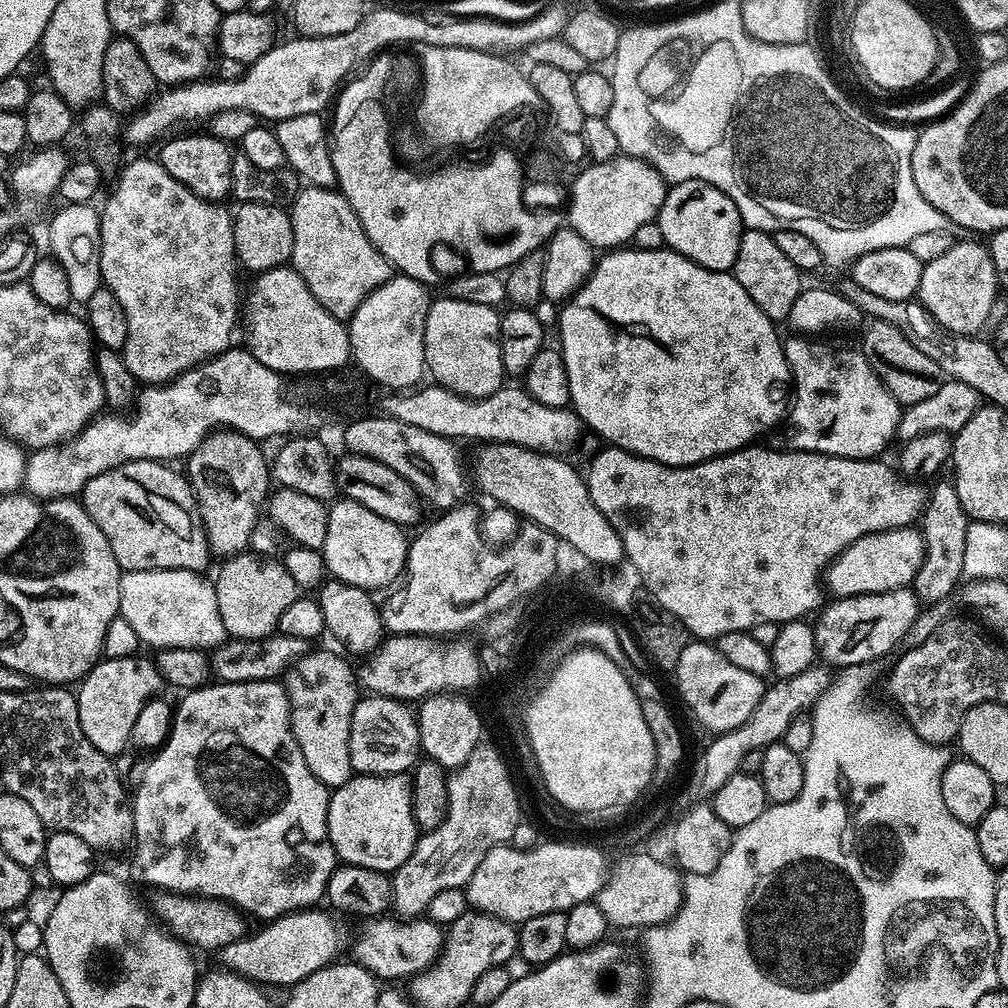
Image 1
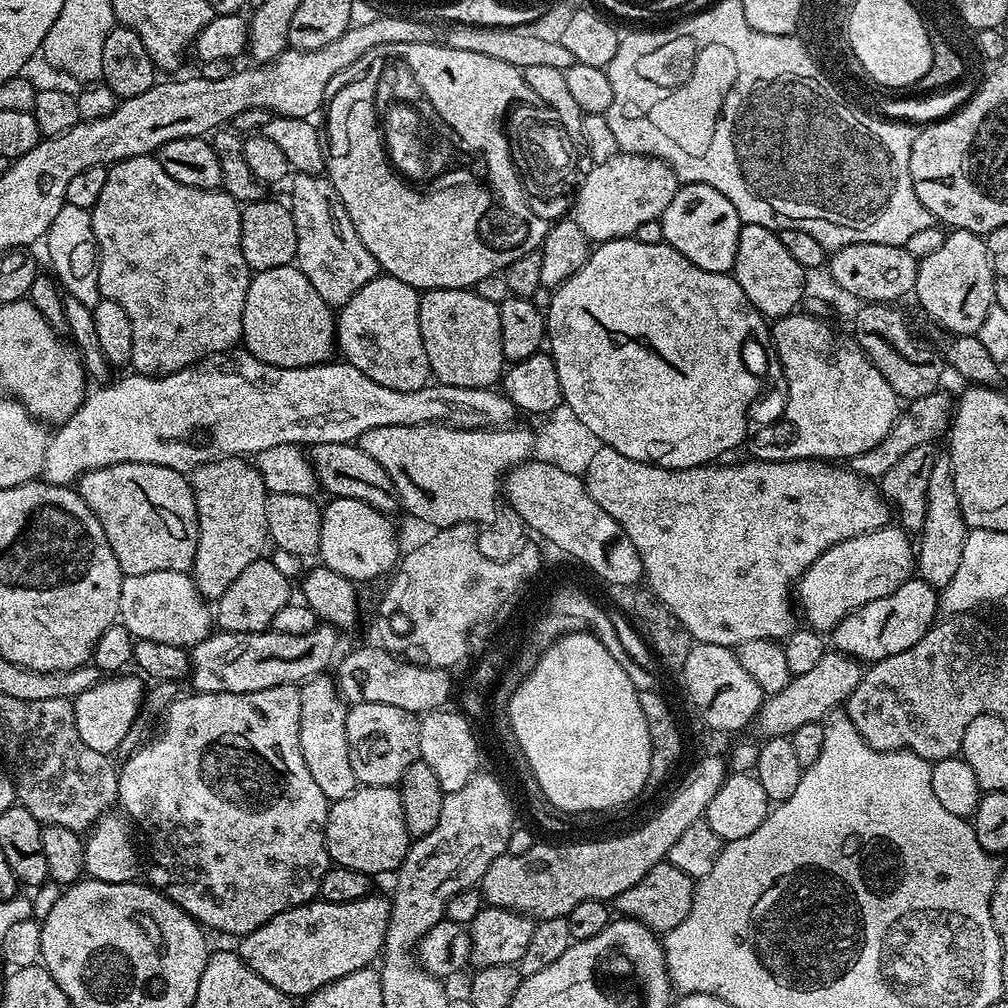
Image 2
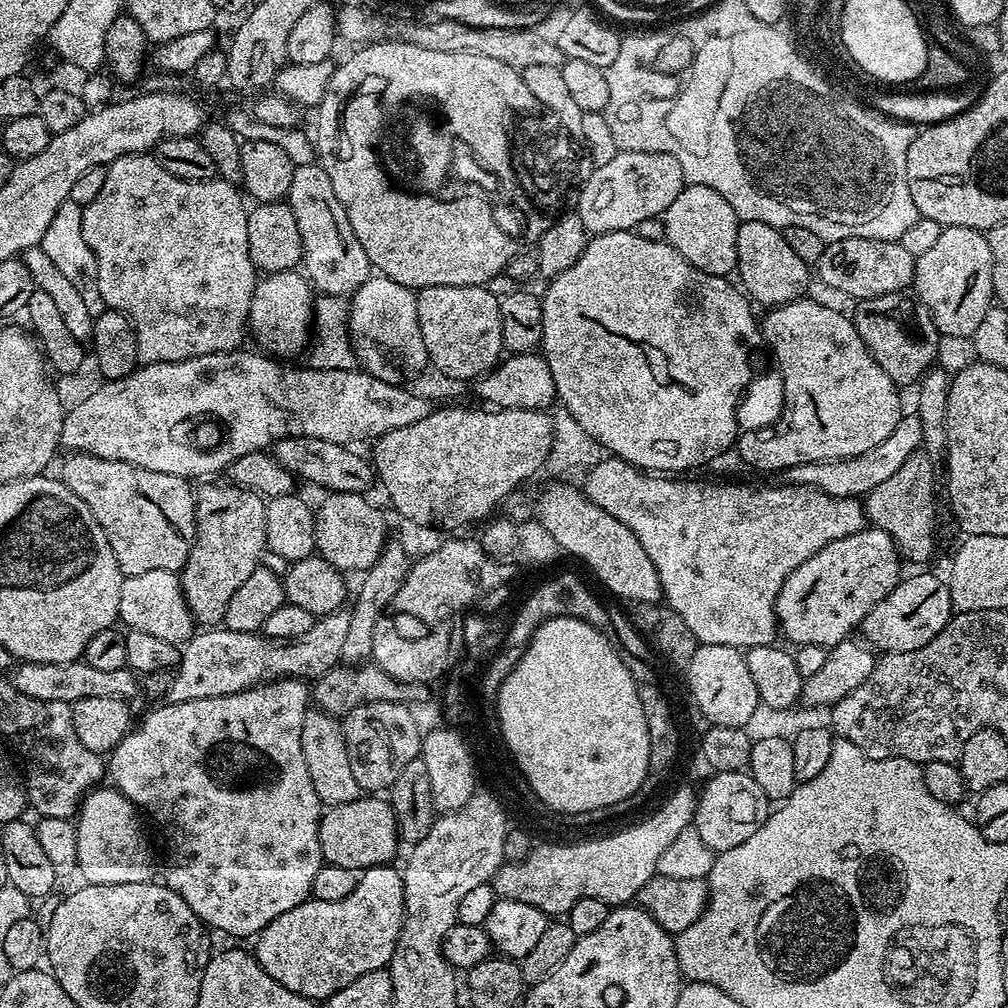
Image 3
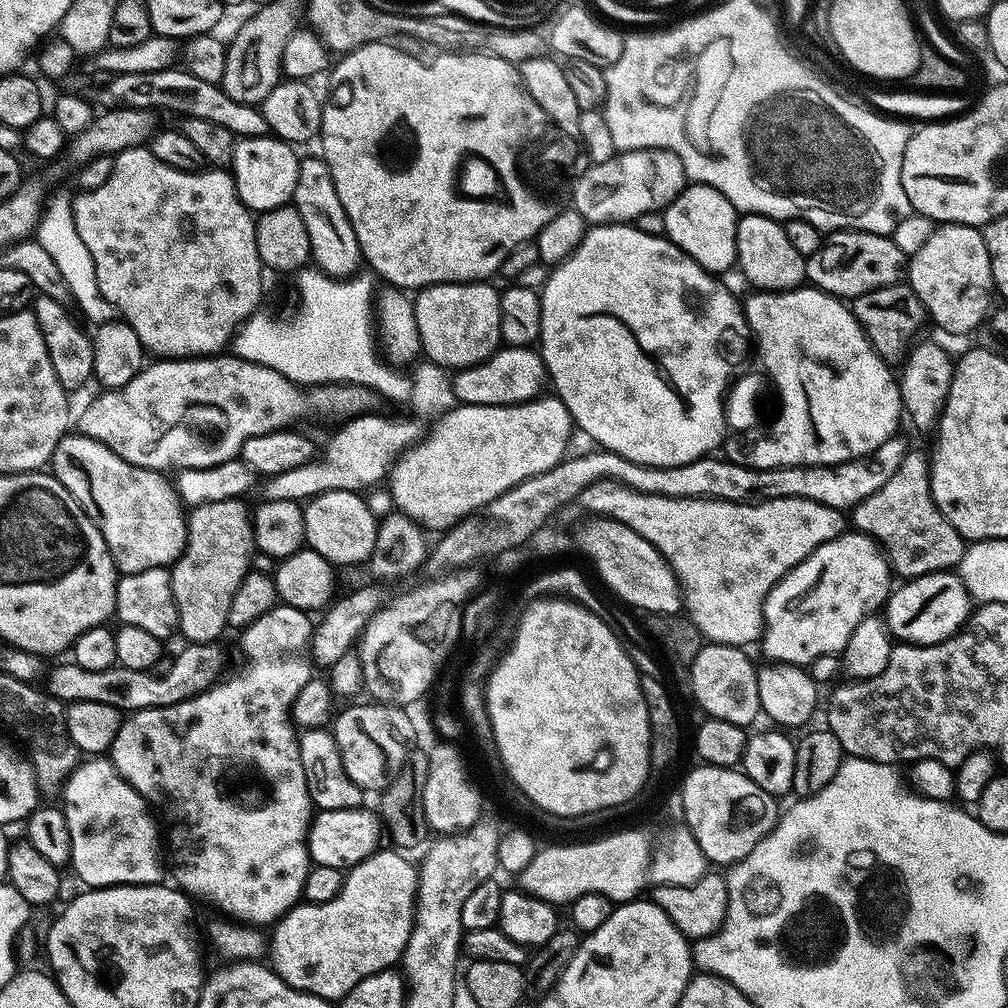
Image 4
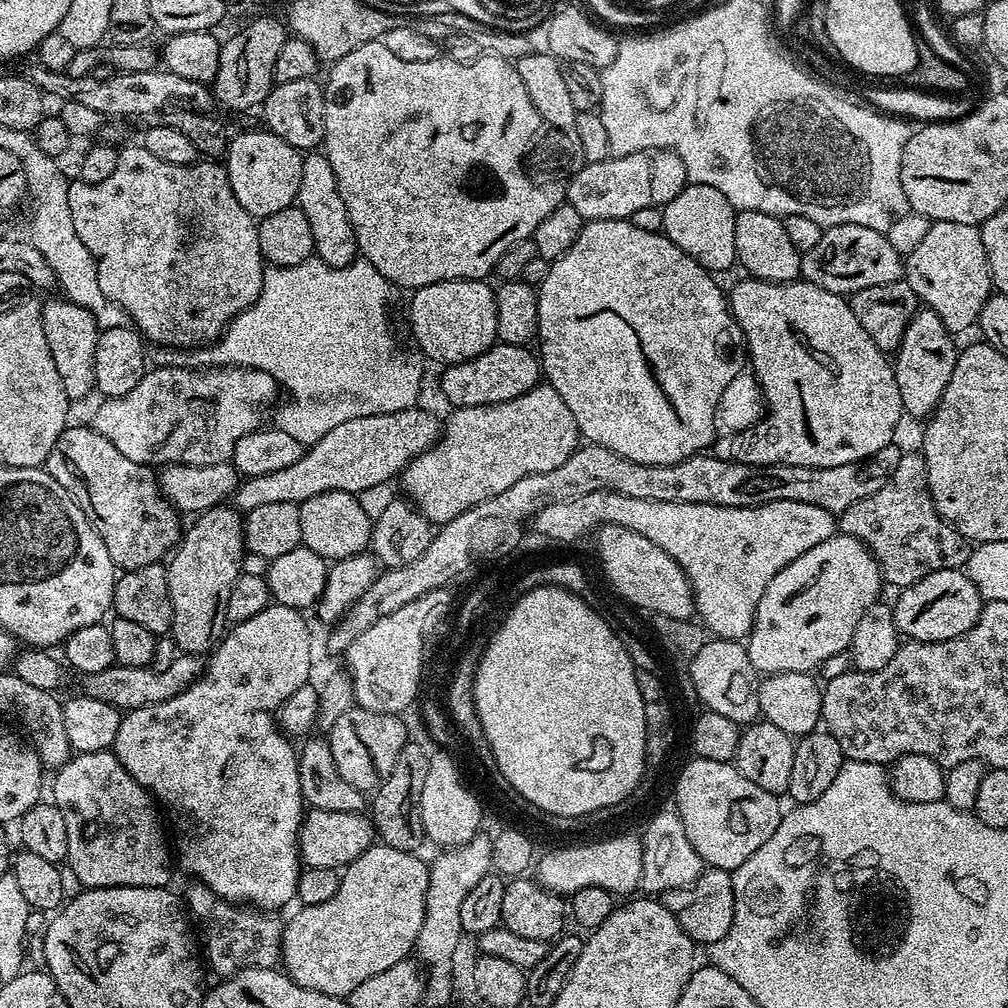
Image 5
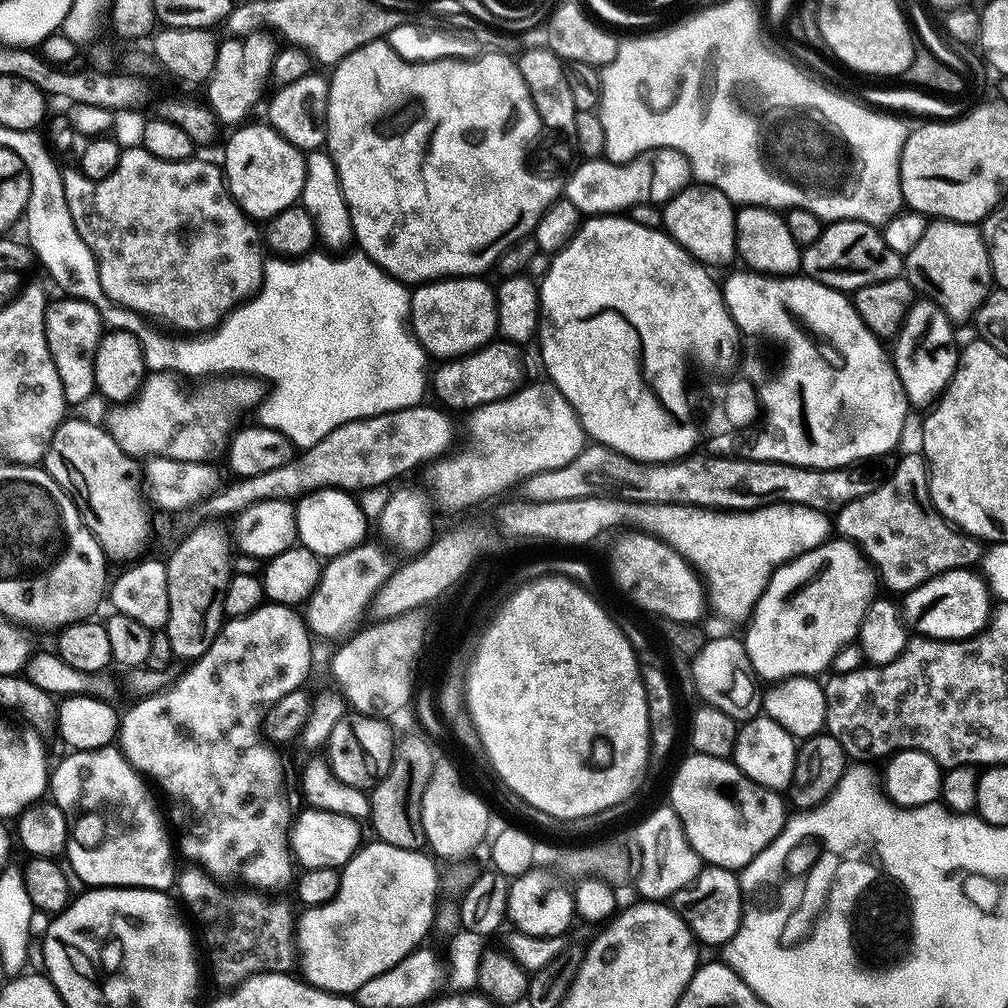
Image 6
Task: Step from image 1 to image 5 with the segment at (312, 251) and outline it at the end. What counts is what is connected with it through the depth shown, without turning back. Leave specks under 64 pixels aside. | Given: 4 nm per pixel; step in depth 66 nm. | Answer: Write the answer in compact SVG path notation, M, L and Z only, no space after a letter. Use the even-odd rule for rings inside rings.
M312 150L302 159L302 178L295 203L310 218L310 230L314 230L315 255L332 268L341 268L357 259L358 249L352 223L348 221L346 206L338 195L338 182L323 151Z

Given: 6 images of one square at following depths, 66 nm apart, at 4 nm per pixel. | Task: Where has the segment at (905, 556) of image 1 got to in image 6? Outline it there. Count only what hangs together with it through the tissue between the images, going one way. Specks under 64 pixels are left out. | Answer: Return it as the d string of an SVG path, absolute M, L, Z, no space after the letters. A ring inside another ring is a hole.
M843 538L829 539L788 564L781 564L773 571L762 598L756 603L756 611L747 621L748 633L742 636L757 677L761 681L783 682L794 676L816 678L821 675L819 672L827 673L840 651L859 637L866 610L877 595L876 588L878 580L873 569L856 545Z

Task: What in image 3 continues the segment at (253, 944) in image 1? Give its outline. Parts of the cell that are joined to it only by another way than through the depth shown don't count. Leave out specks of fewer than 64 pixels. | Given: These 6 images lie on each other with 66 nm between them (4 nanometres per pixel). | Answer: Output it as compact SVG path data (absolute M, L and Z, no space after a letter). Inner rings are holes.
M388 864L365 868L359 873L355 890L346 894L346 898L338 902L309 898L294 906L294 910L286 910L286 914L274 918L274 922L267 924L255 937L255 958L262 970L266 970L274 982L286 986L286 990L294 990L294 994L313 1002L323 1002L338 990L350 986L350 982L362 978L362 974L387 967L404 921L404 898L404 879L399 869L394 870Z

